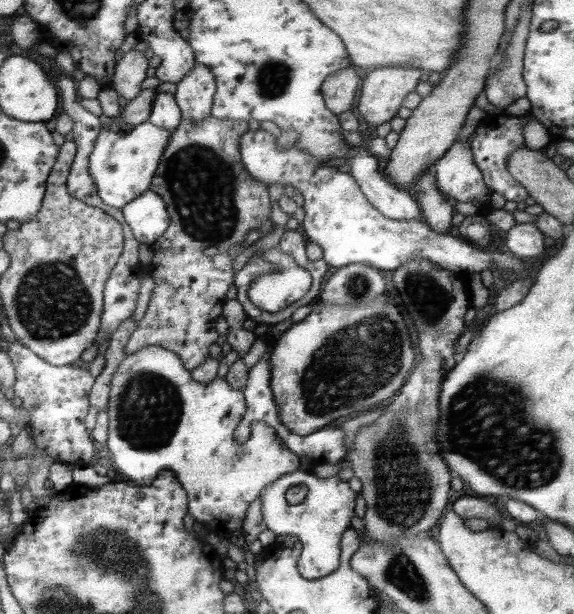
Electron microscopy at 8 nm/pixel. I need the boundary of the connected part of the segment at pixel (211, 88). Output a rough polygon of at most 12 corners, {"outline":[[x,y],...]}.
{"outline":[[196,63],[177,85],[182,120],[207,119],[216,78]]}

